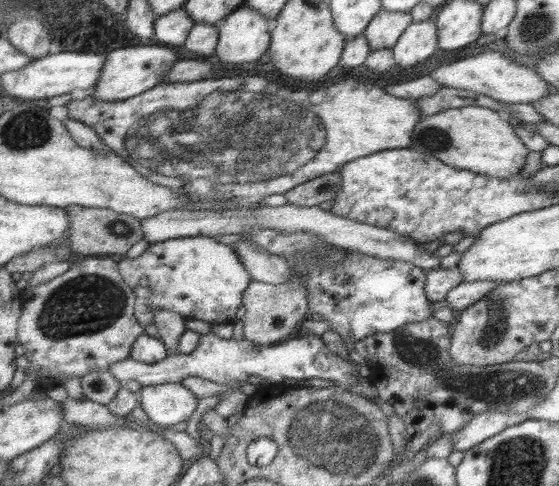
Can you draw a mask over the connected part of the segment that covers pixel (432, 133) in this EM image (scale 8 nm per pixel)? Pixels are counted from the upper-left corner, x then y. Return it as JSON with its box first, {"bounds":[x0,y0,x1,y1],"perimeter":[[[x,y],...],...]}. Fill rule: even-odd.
{"bounds":[407,105,528,178],"perimeter":[[[474,105],[447,108],[434,116],[418,120],[407,147],[430,154],[454,168],[496,178],[508,178],[522,170],[524,158],[528,154],[510,125],[509,119],[498,115],[491,108]]]}

